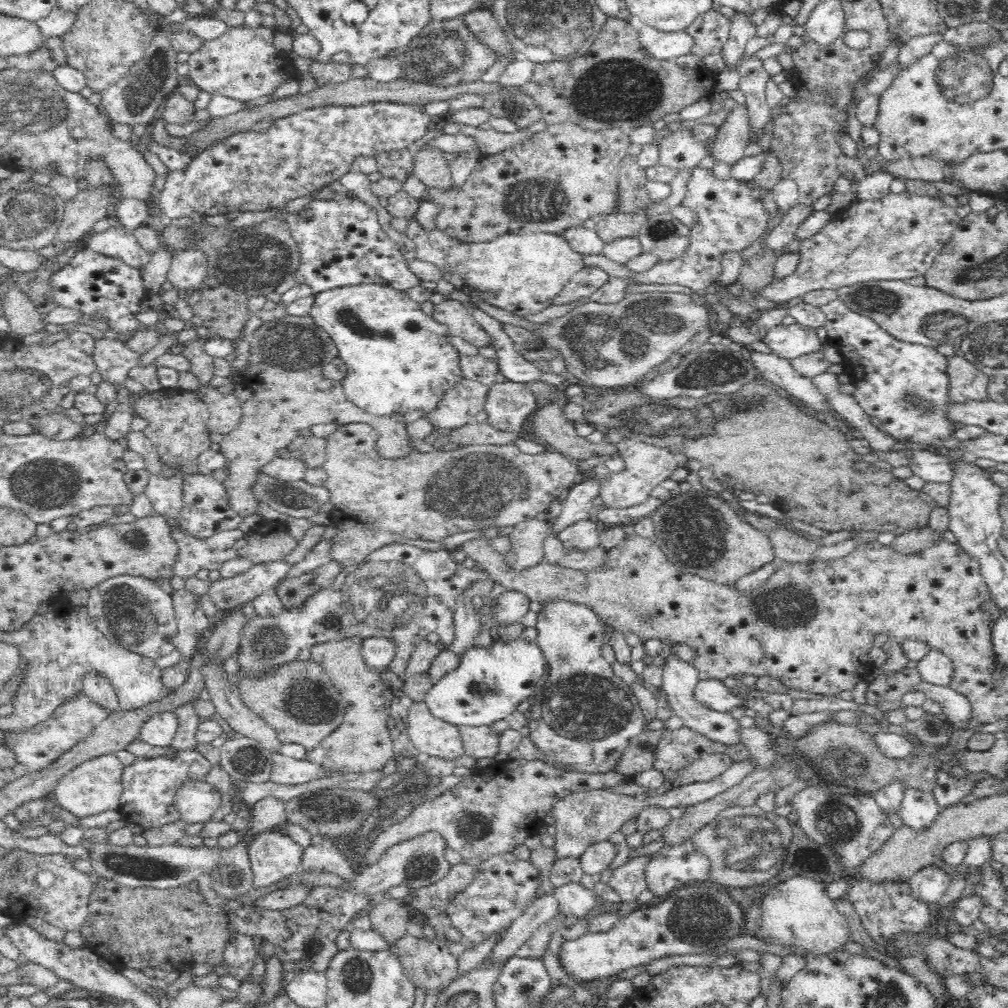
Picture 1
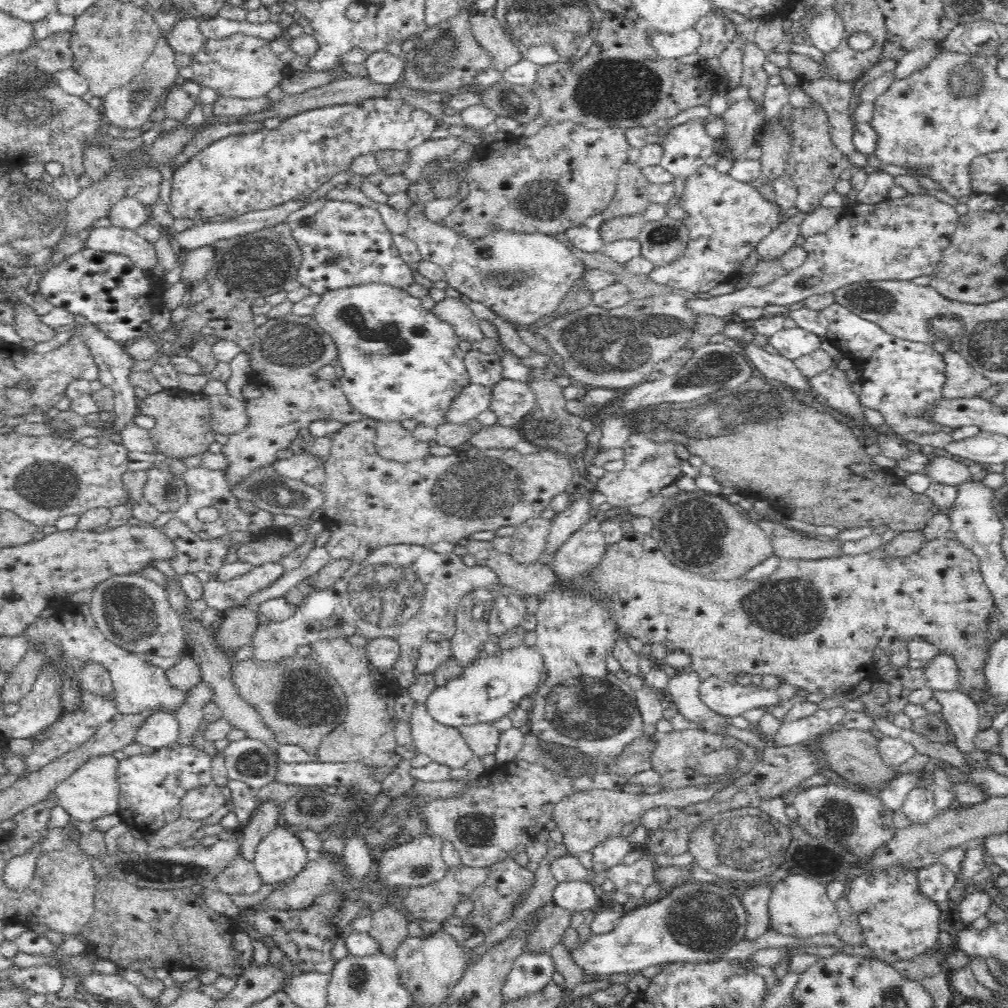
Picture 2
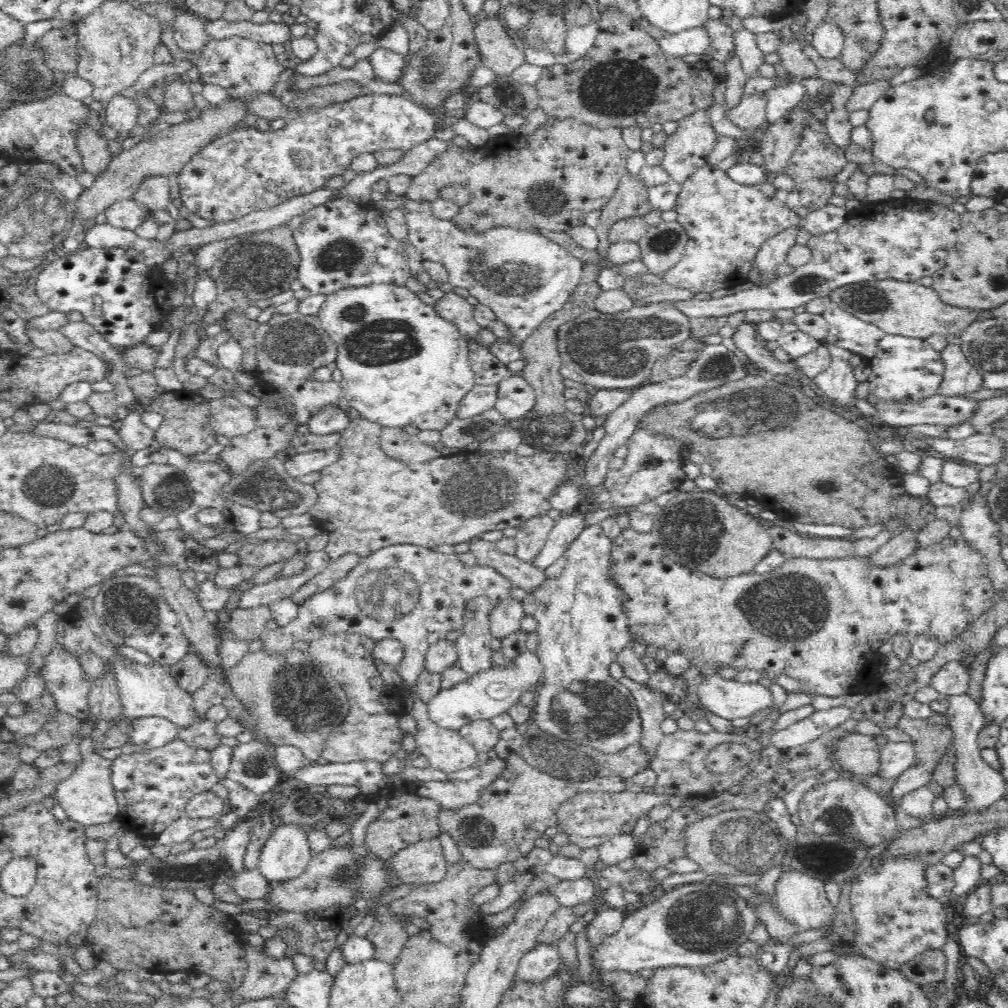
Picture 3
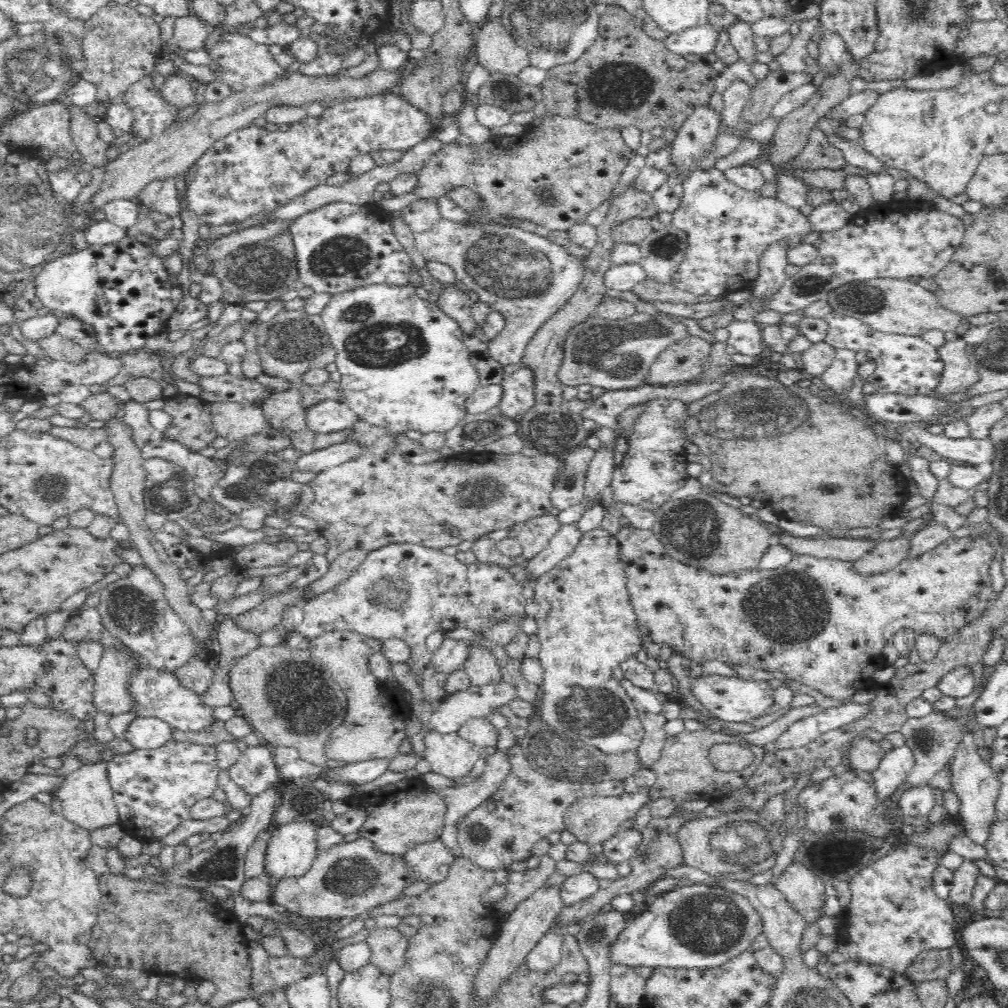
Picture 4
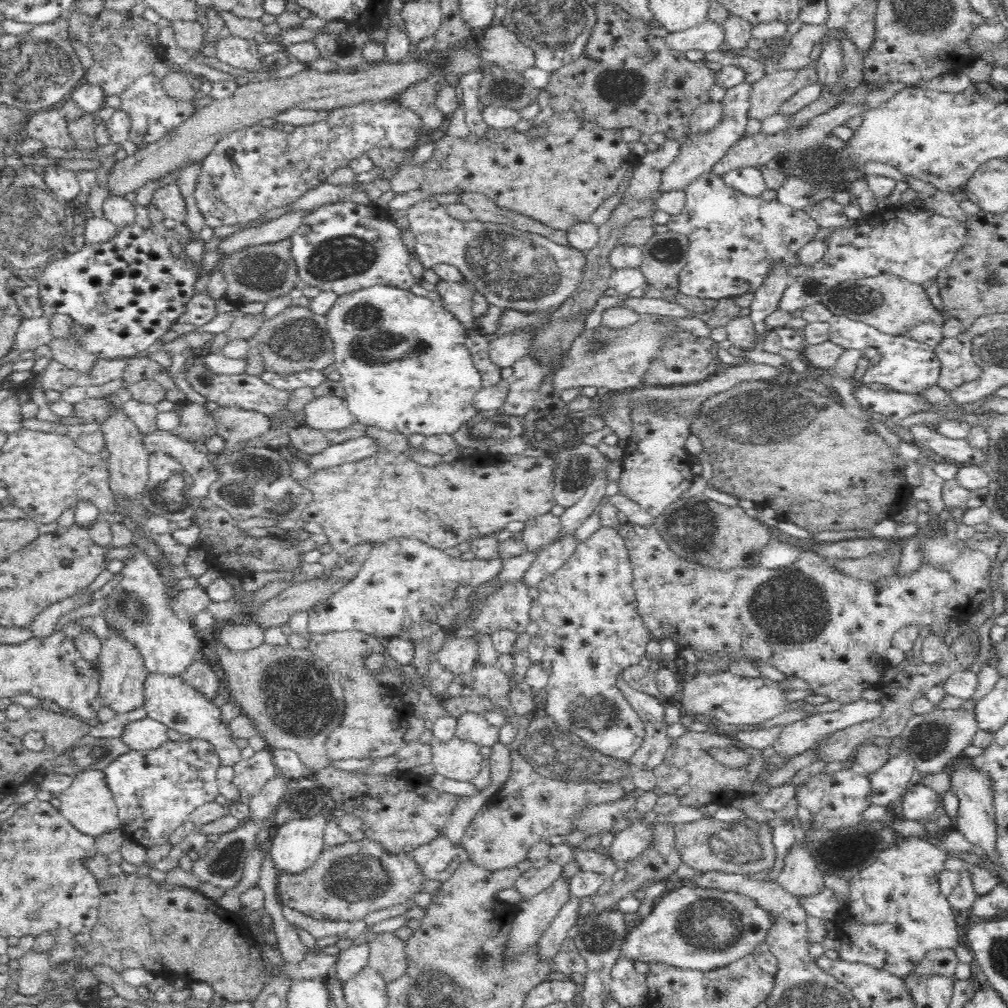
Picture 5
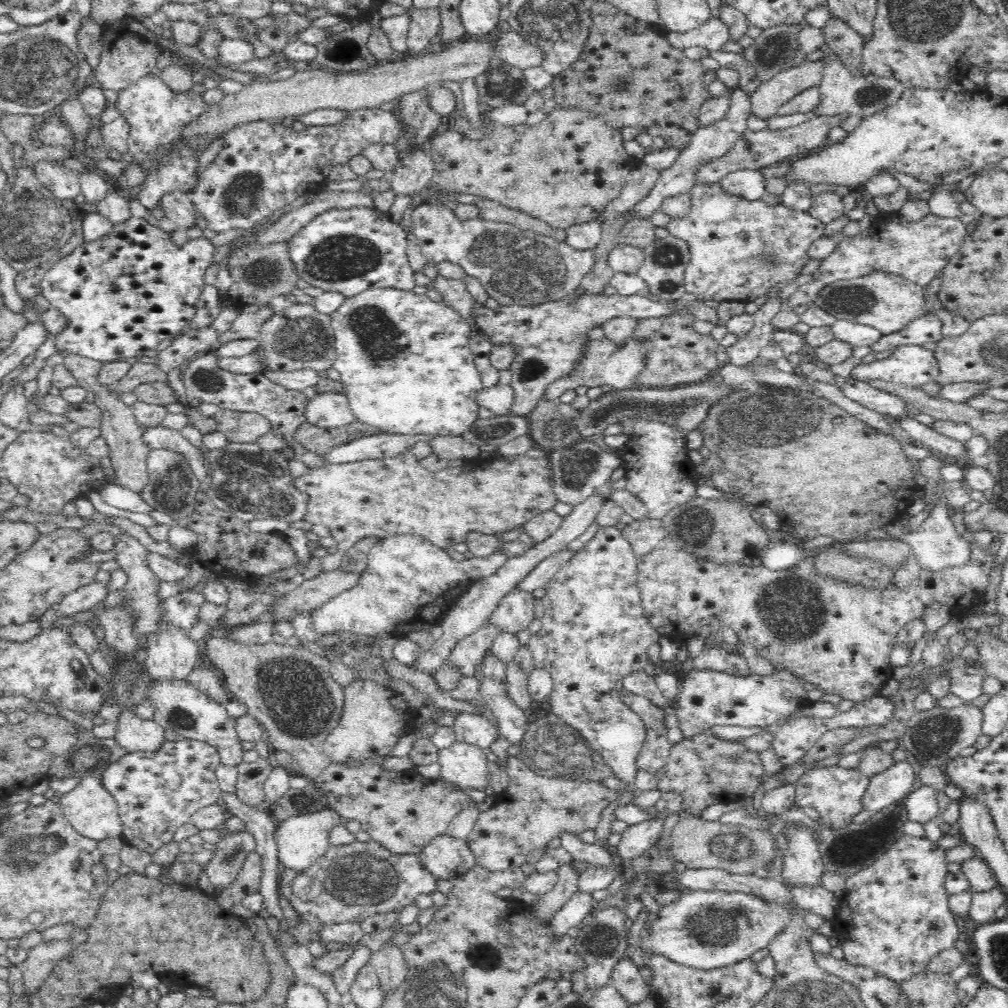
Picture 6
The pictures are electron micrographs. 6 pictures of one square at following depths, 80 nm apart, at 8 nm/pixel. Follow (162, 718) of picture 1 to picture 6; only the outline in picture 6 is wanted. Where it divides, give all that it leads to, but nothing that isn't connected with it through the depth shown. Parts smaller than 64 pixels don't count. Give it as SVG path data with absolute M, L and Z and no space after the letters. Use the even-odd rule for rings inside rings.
M121 710L117 720L116 734L114 739L128 752L158 750L164 744L166 736L165 728L160 726L156 721L144 721L135 716L135 710Z

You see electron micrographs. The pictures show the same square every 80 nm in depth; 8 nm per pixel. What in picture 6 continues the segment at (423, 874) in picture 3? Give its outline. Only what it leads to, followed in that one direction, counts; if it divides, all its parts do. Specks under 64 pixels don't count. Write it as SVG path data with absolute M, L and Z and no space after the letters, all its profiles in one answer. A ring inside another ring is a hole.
M447 834L430 840L417 854L425 870L437 880L454 880L477 864L465 840Z

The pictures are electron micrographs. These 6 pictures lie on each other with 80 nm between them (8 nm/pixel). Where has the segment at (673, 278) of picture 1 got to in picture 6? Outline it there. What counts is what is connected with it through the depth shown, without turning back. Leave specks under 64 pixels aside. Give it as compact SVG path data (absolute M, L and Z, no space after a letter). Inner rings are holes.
M720 181L696 183L689 193L690 211L686 216L671 217L665 228L688 243L691 259L684 273L685 292L703 301L750 300L762 296L772 285L784 288L802 274L810 244L824 236L826 224L806 211L787 208L781 203L768 206L762 200L746 200L726 191Z

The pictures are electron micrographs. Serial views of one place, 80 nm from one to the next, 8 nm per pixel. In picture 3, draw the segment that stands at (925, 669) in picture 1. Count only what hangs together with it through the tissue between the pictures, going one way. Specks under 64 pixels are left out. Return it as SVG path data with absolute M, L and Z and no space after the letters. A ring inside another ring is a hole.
M956 659L945 662L930 680L930 687L940 695L959 695L969 690L970 675L965 665Z

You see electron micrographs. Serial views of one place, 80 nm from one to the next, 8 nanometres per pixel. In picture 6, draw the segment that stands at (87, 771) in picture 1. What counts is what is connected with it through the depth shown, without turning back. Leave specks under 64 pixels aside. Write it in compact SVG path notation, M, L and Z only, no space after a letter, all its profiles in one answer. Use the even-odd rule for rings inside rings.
M96 771L94 774L84 773L73 789L61 796L59 805L66 820L69 820L76 832L82 833L82 836L101 841L104 838L118 836L123 832L117 800L104 787L101 771Z

